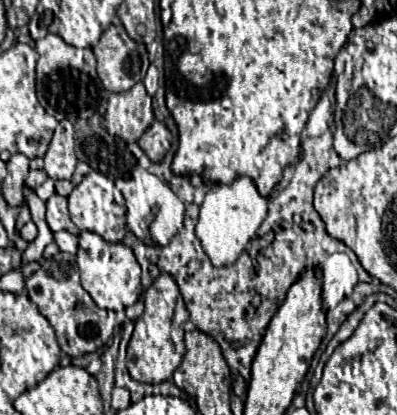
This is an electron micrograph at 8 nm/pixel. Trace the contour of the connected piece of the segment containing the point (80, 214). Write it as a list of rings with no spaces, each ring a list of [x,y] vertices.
[[[94,170],[90,174],[86,174],[84,180],[68,196],[68,210],[70,210],[72,222],[80,230],[96,232],[98,236],[102,236],[110,244],[122,242],[122,238],[126,234],[126,206],[124,206],[124,196],[114,186],[114,182],[108,180],[104,174],[94,172]]]

